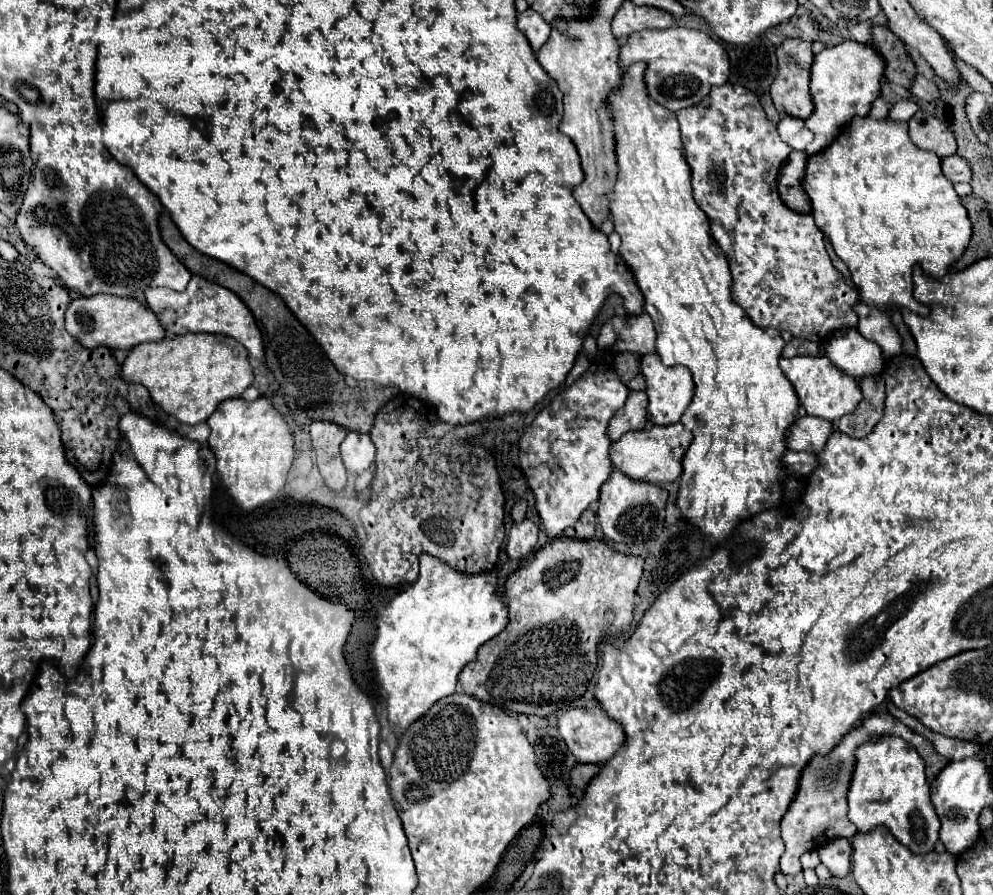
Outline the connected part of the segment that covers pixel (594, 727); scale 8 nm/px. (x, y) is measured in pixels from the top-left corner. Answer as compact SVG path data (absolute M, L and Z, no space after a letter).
M599 705L563 711L557 717L557 729L579 763L605 763L623 743L623 729L619 727L619 723L611 723L611 719L607 719L607 715L599 711Z

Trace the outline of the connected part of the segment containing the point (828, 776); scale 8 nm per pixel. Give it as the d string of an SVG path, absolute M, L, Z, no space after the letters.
M889 713L867 717L863 721L863 725L859 729L849 731L829 755L813 757L813 761L803 769L795 803L791 803L787 815L781 821L781 837L785 841L785 853L781 855L781 873L783 875L797 875L801 871L799 857L805 851L817 849L823 843L827 843L831 839L837 839L837 837L851 839L857 833L857 827L847 817L847 787L849 787L851 771L853 771L853 765L855 765L855 755L853 753L861 743L877 741L881 735L885 735L889 731L893 731L893 735L903 737L907 743L911 743L919 751L919 755L925 759L929 781L933 781L939 775L939 771L949 763L945 757L935 753L935 749L931 747L931 743L925 737L917 735L915 731L905 727L903 723L895 721Z

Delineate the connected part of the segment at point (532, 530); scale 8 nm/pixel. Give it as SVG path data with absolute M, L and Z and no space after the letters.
M523 519L519 523L513 523L511 531L509 531L509 541L507 541L507 553L511 559L521 559L521 557L529 557L535 543L539 537L539 527L529 521Z

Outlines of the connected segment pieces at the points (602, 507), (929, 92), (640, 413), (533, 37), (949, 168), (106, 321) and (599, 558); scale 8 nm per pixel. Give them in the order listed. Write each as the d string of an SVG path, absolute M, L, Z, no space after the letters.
M613 469L609 479L601 487L599 495L599 509L597 509L597 519L603 527L605 539L611 543L645 543L655 539L665 525L665 501L667 501L667 491L659 485L653 483L639 483L623 475L619 469Z
M921 73L915 75L909 91L911 91L911 95L915 95L921 101L937 101L937 97L939 97L937 85L931 79L927 79L925 75L921 75Z
M645 391L629 393L625 405L611 417L607 427L607 437L617 441L625 431L643 429L647 425L647 395Z
M527 9L517 17L517 27L529 39L535 53L541 49L541 45L549 39L549 33L551 33L551 25L533 9Z
M949 155L941 161L943 165L943 175L953 181L953 183L961 183L961 181L971 181L971 167L969 163L959 157L959 155Z
M91 295L73 299L65 313L65 327L87 349L95 349L101 345L109 349L131 349L139 343L161 341L165 337L165 329L159 325L159 319L149 309L149 305L133 297Z
M557 537L553 541L549 541L543 549L539 549L531 559L527 559L505 583L505 603L507 603L507 609L509 609L509 623L507 627L495 635L493 639L489 639L487 643L483 643L483 647L479 647L479 653L477 653L477 659L471 661L459 675L459 683L463 685L465 693L489 703L489 705L495 705L495 707L501 707L501 709L507 709L507 711L517 711L517 713L525 713L525 715L537 715L537 717L547 717L555 711L559 711L561 707L569 705L571 701L579 699L585 689L587 689L587 683L591 681L595 669L597 669L597 663L599 663L599 645L603 641L603 637L607 635L609 627L615 625L615 633L623 633L625 629L629 629L631 621L633 621L633 607L635 607L635 591L639 587L639 581L641 581L641 575L643 575L643 557L635 557L635 555L625 555L621 551L615 551L613 547L609 547L605 541L599 541L599 539L573 539L573 537Z

